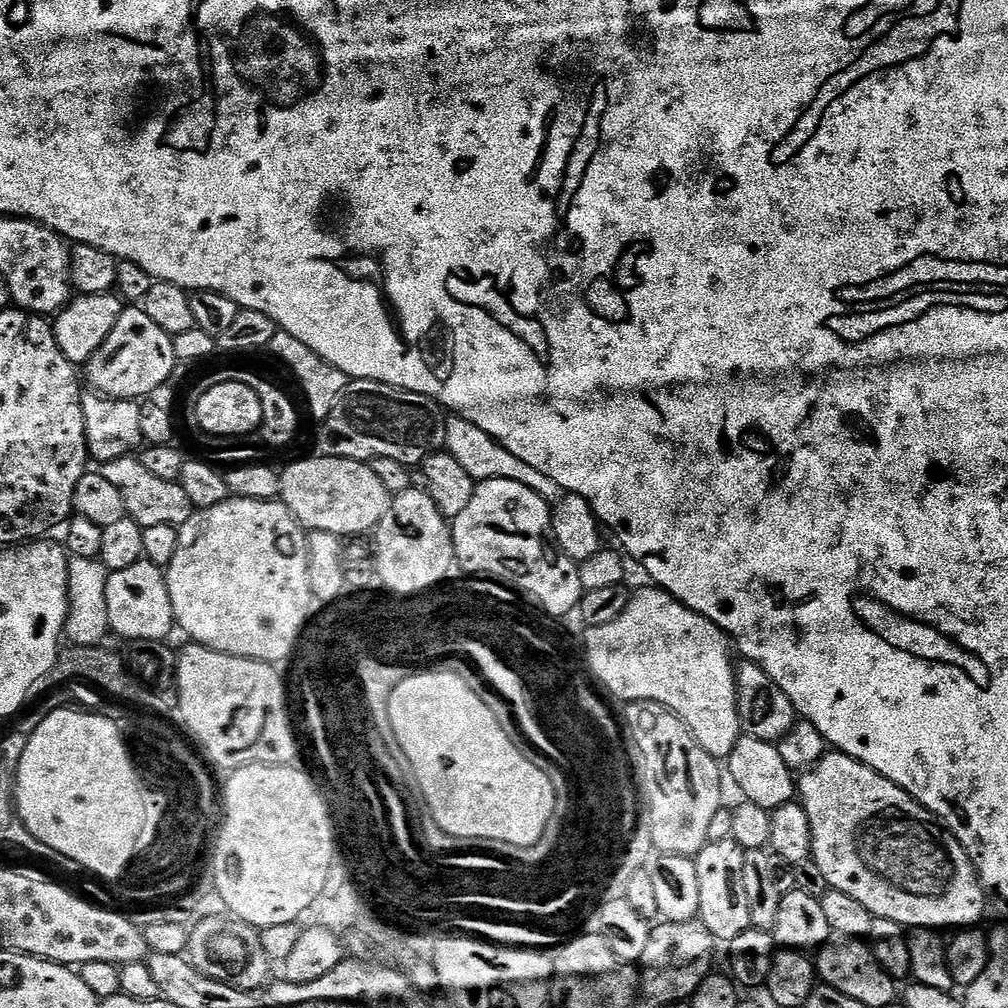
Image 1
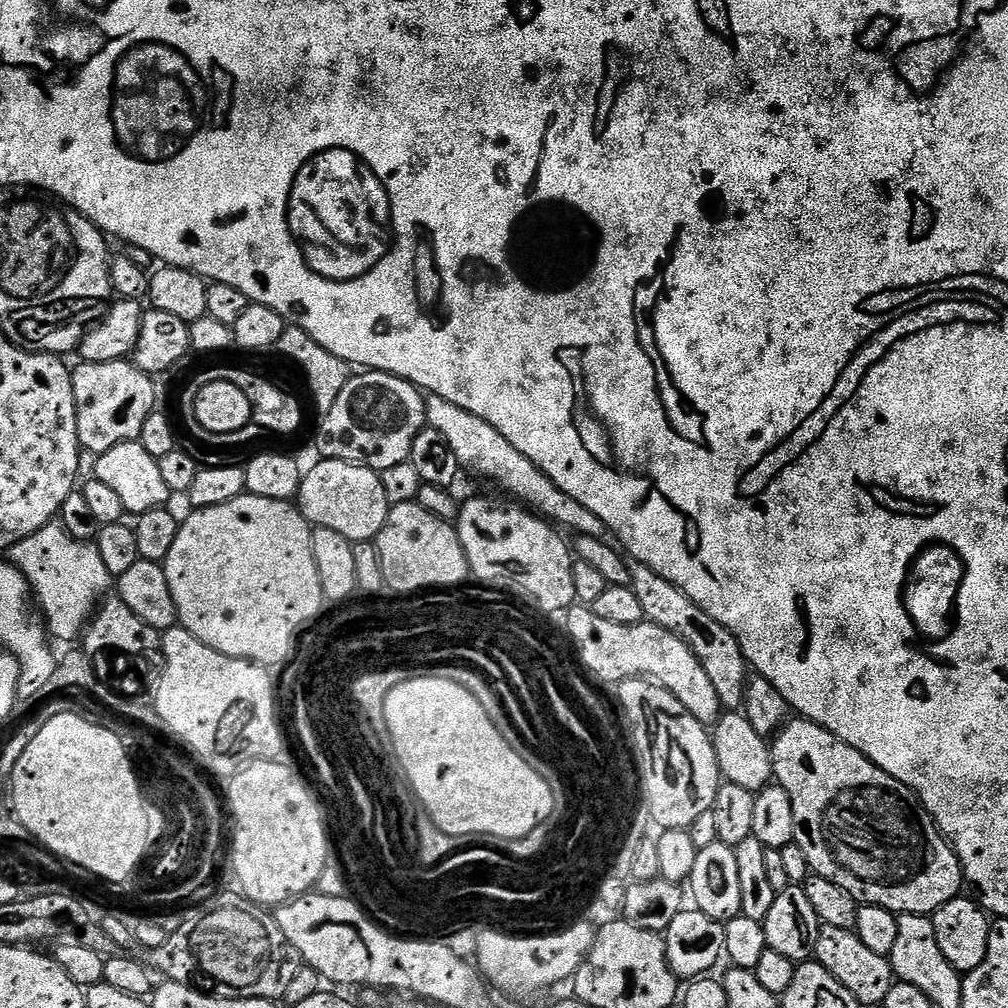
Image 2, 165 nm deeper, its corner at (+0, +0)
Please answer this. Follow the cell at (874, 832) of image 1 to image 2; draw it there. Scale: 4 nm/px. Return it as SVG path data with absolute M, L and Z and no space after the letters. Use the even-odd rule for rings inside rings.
M789 719L788 723L776 733L770 747L772 749L772 774L775 783L784 788L786 794L790 794L790 806L794 806L794 834L796 835L794 842L801 848L809 869L815 875L842 886L842 890L849 892L861 905L873 904L897 914L931 916L939 908L946 906L946 902L955 900L957 896L961 895L963 888L960 887L965 887L966 881L964 869L960 867L960 860L951 844L944 839L943 832L936 825L936 819L924 809L915 792L911 792L902 782L898 782L890 774L886 774L886 770L882 770L874 762L867 760L862 753L854 750L854 746L842 742L834 734L830 734L830 730L818 726L813 720Z

